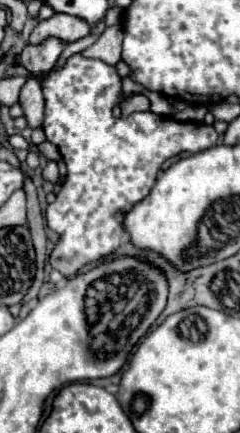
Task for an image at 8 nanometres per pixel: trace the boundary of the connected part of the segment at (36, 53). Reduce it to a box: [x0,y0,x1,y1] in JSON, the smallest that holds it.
[21,38,219,278]

